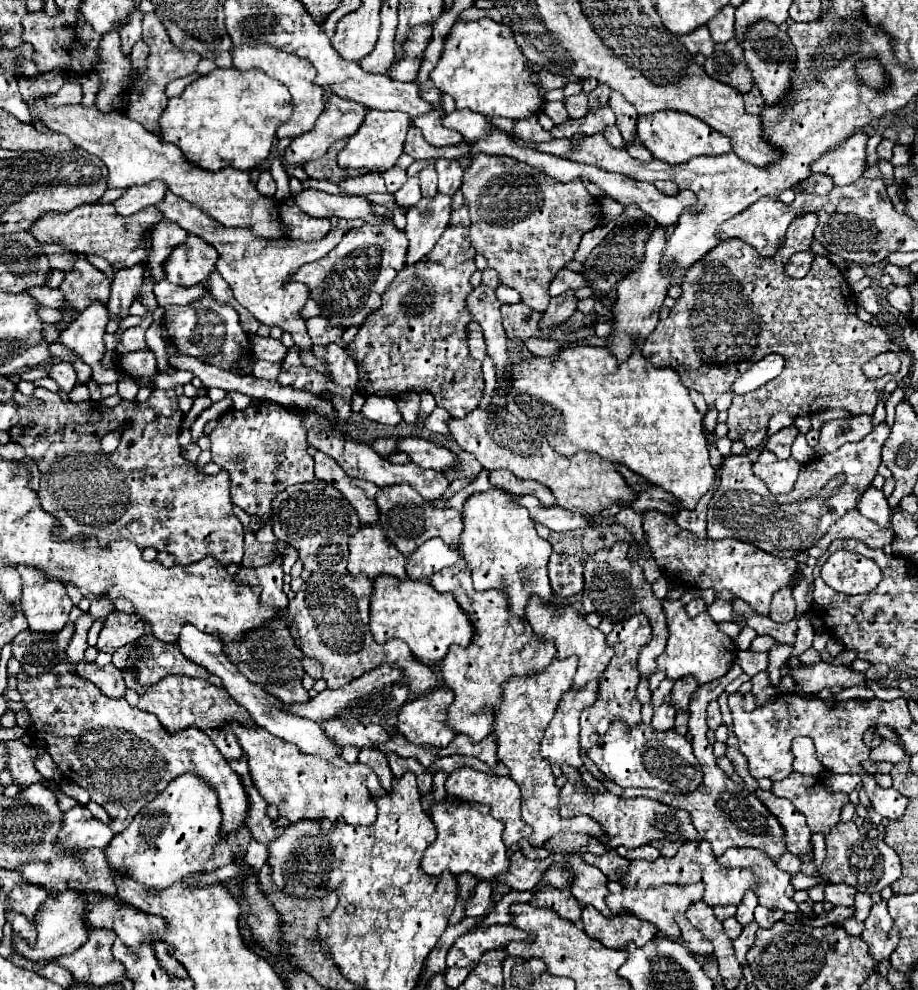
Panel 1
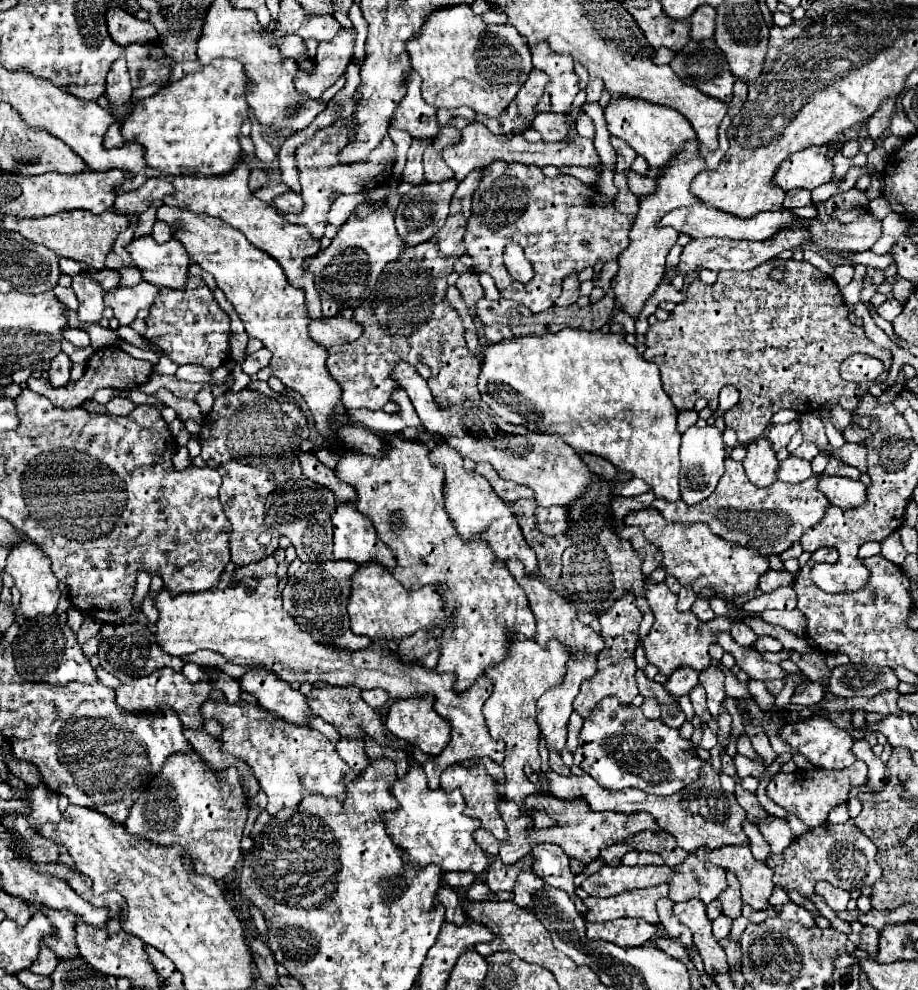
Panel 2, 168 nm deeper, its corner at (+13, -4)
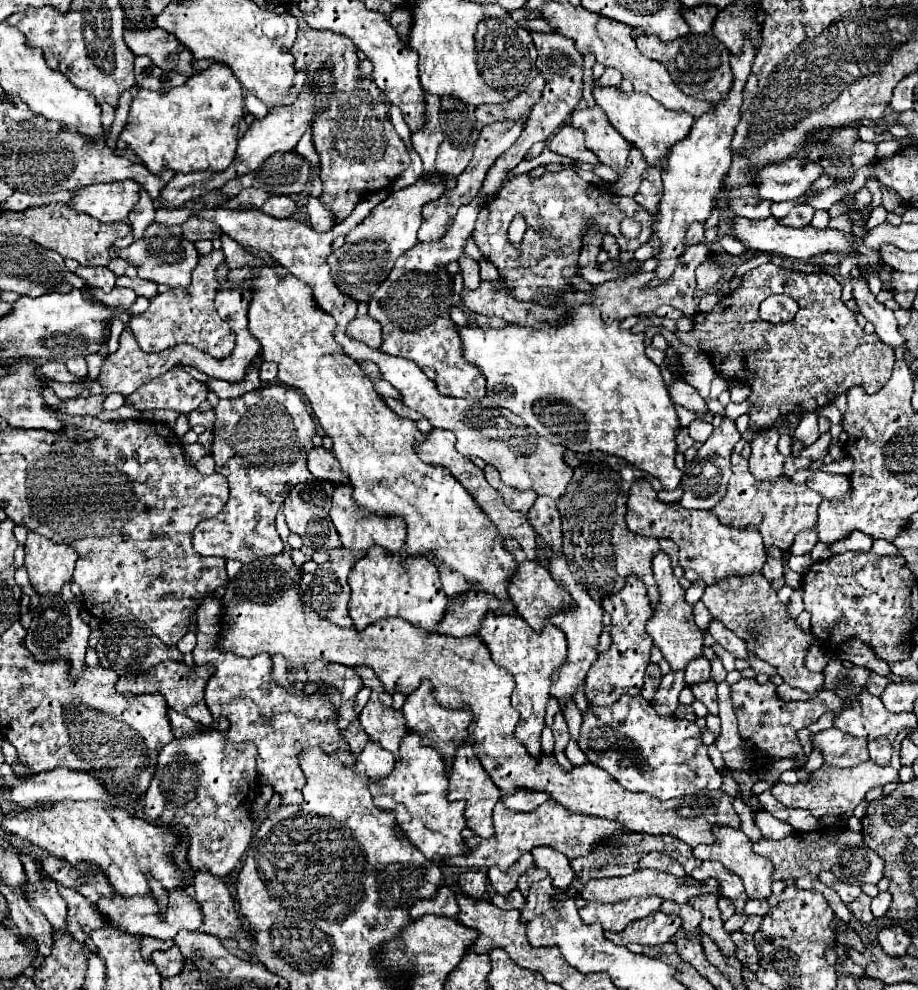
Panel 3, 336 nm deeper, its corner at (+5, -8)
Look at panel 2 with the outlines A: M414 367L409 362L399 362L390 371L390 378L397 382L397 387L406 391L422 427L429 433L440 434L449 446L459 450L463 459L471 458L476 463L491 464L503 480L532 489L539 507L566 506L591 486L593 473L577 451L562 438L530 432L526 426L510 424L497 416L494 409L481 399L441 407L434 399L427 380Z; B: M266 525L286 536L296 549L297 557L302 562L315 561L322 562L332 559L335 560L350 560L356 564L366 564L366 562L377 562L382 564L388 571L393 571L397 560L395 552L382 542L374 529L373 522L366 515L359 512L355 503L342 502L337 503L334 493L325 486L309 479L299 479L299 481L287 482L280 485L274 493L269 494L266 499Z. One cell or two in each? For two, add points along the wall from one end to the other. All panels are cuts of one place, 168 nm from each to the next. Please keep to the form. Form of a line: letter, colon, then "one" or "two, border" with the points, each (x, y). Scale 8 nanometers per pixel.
A: one
B: two, border (337, 503), (329, 512), (332, 524), (333, 556)

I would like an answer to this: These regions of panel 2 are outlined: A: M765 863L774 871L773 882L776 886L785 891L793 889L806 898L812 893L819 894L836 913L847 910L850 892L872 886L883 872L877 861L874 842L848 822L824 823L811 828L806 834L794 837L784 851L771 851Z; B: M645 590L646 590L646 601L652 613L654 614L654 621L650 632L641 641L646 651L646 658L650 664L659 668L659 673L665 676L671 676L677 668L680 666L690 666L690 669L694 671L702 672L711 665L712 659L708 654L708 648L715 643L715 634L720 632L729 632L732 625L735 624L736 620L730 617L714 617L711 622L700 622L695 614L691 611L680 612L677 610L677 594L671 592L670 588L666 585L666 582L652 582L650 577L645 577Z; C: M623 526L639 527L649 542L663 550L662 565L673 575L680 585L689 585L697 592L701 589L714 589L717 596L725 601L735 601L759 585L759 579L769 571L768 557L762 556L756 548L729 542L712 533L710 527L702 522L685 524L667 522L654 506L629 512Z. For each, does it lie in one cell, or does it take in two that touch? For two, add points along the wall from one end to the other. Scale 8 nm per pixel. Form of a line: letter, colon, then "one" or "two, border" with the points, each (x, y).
A: two, border (850, 891), (820, 879), (814, 885), (815, 892)
B: one
C: one

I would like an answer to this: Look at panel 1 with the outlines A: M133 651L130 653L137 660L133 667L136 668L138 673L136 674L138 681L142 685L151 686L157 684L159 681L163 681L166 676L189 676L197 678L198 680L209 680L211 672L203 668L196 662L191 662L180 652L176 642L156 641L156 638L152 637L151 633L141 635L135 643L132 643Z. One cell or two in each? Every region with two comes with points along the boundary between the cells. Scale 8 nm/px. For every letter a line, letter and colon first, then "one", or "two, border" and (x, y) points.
A: one

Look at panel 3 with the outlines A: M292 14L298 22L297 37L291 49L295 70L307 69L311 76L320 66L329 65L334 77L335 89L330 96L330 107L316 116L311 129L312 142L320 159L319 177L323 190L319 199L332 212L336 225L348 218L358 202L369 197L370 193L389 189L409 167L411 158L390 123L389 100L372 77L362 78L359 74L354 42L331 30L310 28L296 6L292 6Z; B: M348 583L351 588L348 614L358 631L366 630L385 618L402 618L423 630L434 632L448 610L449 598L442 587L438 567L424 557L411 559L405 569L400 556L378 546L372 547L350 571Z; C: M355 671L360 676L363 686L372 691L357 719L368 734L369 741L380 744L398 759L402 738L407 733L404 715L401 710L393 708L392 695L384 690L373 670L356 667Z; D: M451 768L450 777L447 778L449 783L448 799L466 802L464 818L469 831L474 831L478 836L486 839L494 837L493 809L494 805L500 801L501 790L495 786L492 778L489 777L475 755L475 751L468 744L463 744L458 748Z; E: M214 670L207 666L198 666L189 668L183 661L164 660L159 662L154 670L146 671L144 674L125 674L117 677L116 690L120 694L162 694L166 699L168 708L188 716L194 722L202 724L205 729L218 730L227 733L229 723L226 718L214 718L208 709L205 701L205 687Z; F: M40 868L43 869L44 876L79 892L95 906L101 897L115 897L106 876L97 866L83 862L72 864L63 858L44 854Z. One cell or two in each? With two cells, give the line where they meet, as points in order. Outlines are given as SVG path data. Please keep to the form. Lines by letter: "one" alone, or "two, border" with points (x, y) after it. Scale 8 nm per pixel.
A: one
B: one
C: one
D: one
E: one
F: one

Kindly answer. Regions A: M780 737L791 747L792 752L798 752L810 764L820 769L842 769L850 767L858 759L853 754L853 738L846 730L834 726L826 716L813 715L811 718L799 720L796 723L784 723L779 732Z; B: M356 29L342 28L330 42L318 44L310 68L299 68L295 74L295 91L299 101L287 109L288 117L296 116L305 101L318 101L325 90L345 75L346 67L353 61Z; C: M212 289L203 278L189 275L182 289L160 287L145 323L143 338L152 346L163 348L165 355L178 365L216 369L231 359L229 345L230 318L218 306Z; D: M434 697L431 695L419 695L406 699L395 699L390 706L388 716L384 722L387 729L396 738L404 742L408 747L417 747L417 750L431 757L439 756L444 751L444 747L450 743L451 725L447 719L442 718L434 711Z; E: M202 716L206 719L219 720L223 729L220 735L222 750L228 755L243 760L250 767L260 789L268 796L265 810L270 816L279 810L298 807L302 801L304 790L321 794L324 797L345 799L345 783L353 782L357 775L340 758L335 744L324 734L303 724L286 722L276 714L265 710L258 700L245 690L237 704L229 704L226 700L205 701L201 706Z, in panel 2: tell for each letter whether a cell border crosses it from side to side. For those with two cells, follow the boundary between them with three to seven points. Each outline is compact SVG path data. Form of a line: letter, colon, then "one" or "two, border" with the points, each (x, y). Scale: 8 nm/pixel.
A: one
B: one
C: one
D: one
E: one

